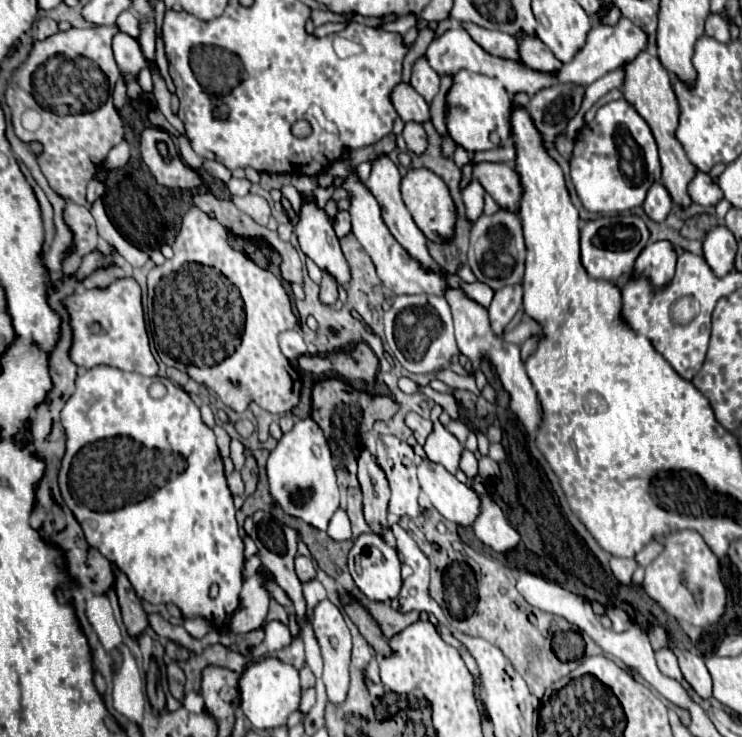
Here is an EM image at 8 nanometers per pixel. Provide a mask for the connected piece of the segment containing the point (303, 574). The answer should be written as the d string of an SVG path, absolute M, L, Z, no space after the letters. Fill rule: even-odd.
M305 556L296 557L294 566L295 572L297 572L297 578L299 578L303 584L315 578L315 567L312 558Z

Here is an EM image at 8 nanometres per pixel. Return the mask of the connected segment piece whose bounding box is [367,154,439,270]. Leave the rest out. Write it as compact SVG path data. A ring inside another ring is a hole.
M379 154L377 158L371 160L371 174L369 174L369 178L367 178L367 188L369 188L371 194L377 198L379 206L381 206L381 210L383 210L385 224L389 226L391 234L395 236L395 240L397 240L413 258L417 258L417 260L421 262L421 266L425 266L425 268L435 268L435 270L437 270L439 266L435 264L435 260L433 260L433 258L429 256L429 252L427 252L427 238L421 234L421 230L419 230L417 224L413 222L413 218L411 218L407 206L403 204L403 198L401 198L401 192L399 192L399 184L401 184L401 174L399 174L395 162L393 162L387 154Z

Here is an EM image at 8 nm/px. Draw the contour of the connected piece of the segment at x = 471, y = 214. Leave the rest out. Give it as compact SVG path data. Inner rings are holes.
M473 180L465 190L463 190L463 202L465 202L465 216L469 222L475 222L483 214L483 196L485 190L483 186Z

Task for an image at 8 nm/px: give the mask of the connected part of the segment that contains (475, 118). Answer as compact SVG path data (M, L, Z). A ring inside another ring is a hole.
M461 70L453 76L453 84L445 94L445 124L447 132L455 144L463 146L467 152L491 150L505 144L511 136L509 132L509 114L511 98L497 78Z

